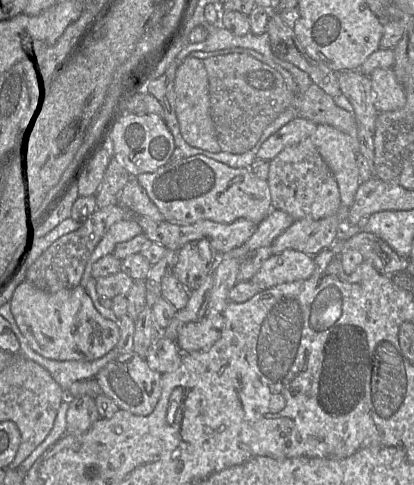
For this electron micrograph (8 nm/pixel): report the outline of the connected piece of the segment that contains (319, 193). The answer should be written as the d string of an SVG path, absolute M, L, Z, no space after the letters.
M310 138L285 148L269 161L267 184L272 208L281 210L294 220L319 220L334 215L342 205L336 179Z

